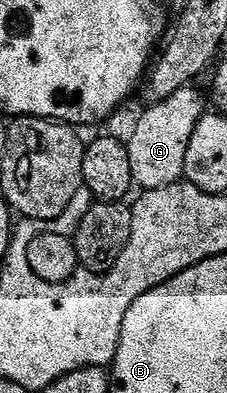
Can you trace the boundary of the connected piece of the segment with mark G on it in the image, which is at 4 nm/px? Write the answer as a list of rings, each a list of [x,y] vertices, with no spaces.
[[[188,86],[177,90],[175,94],[169,94],[169,98],[147,106],[140,114],[131,140],[126,141],[131,179],[136,189],[160,188],[184,179],[185,150],[189,148],[189,138],[193,138],[197,122],[205,114],[203,100],[193,89]]]

